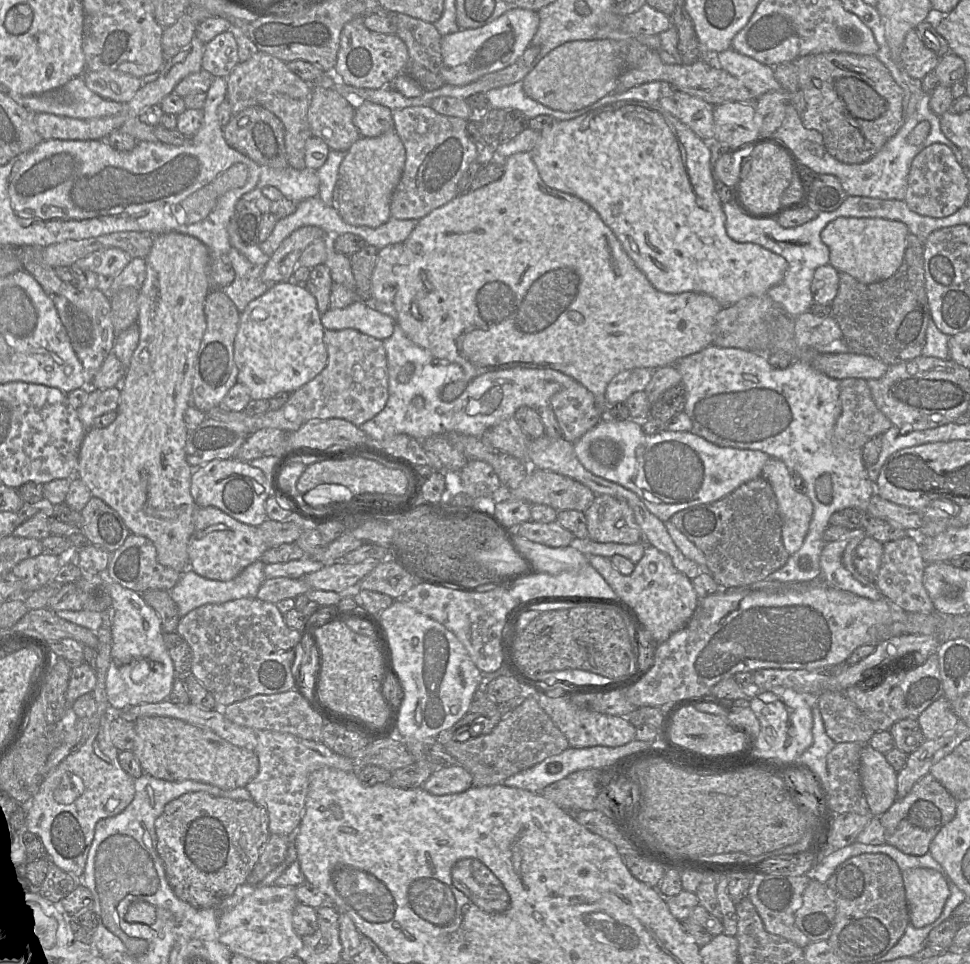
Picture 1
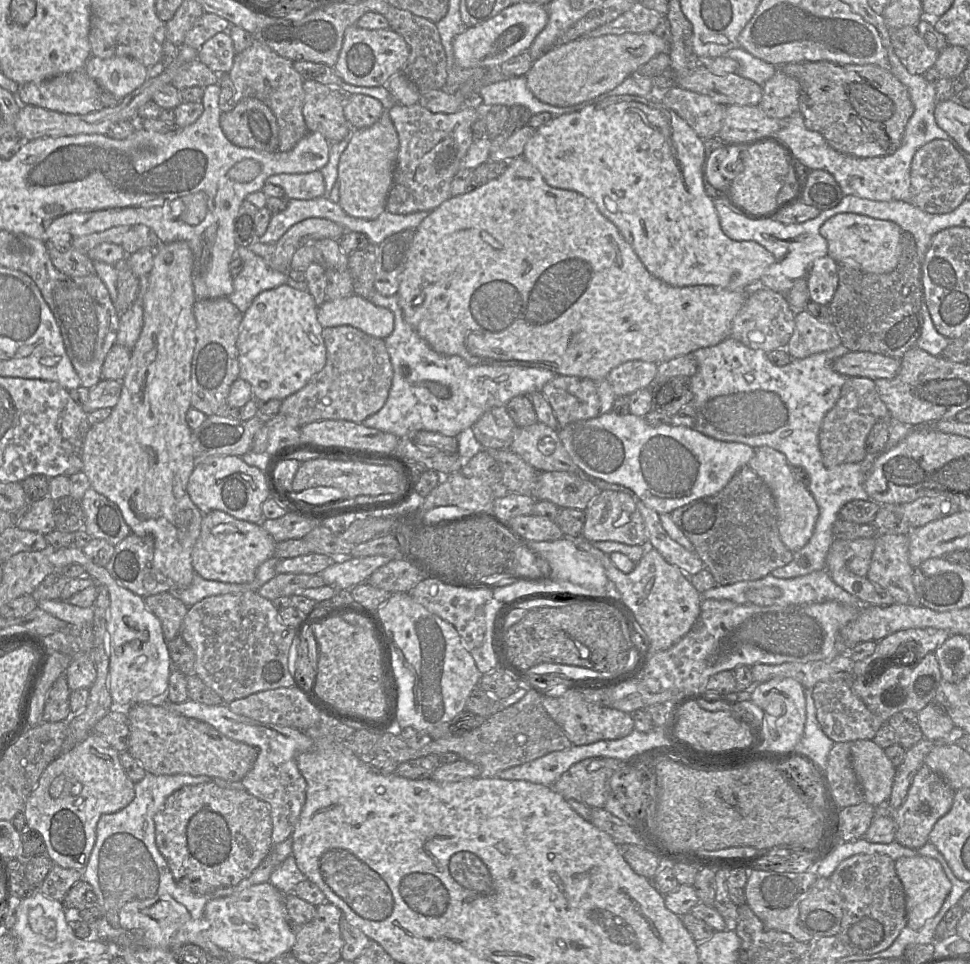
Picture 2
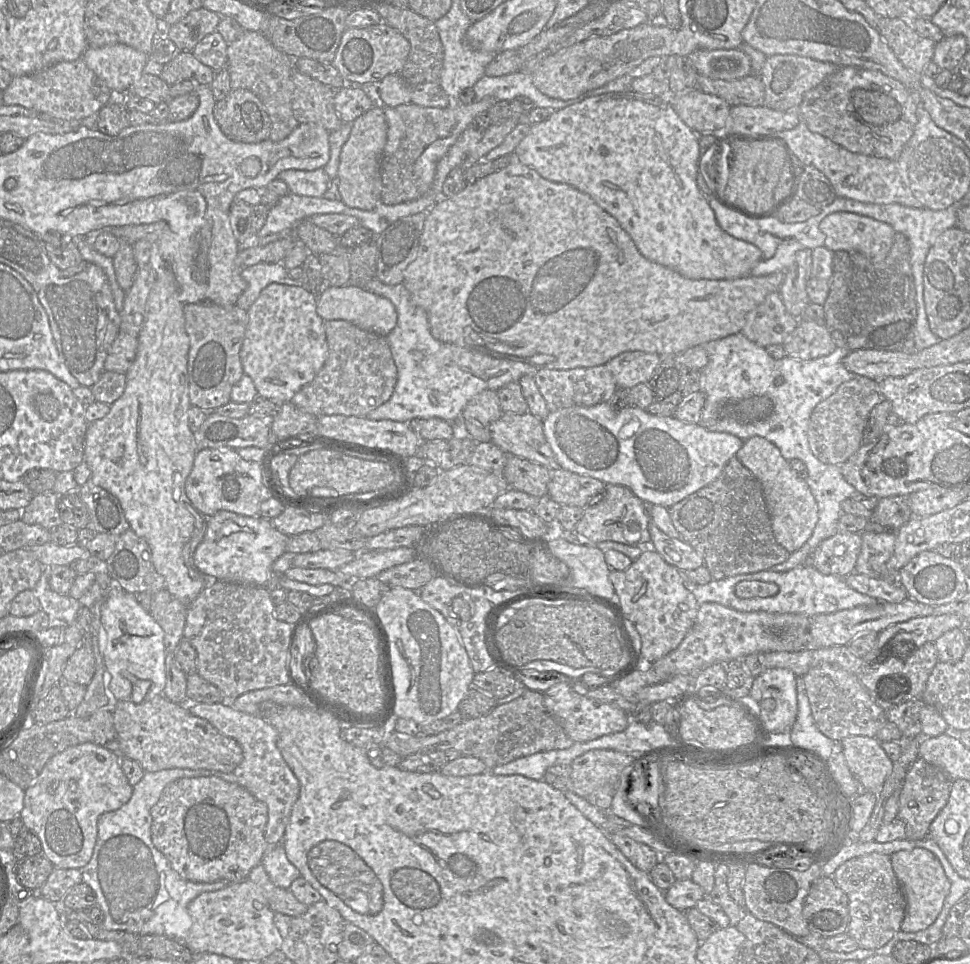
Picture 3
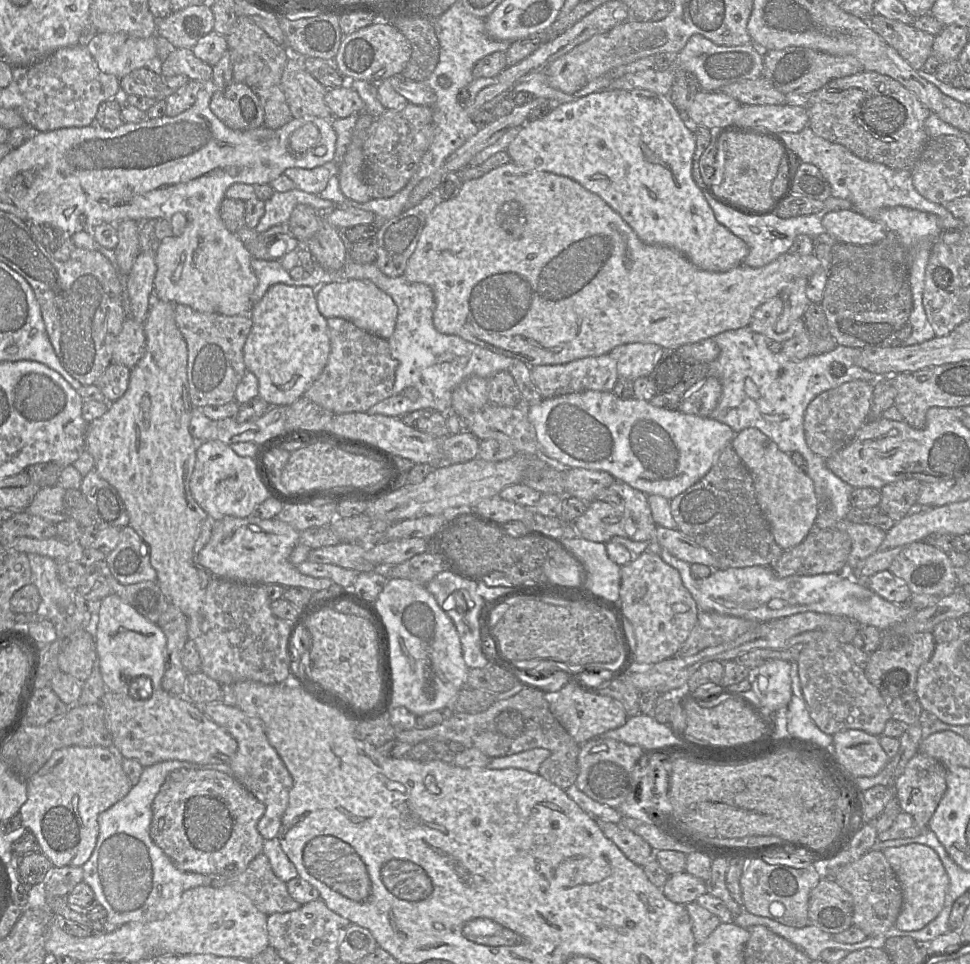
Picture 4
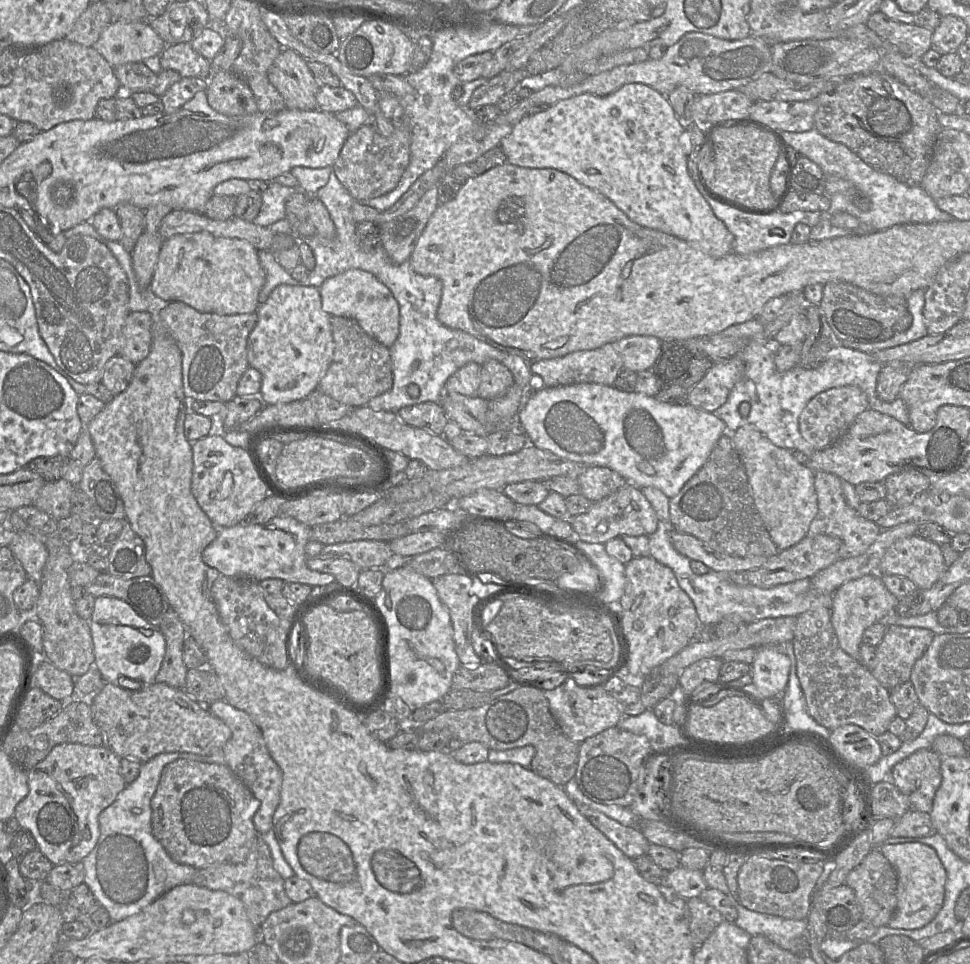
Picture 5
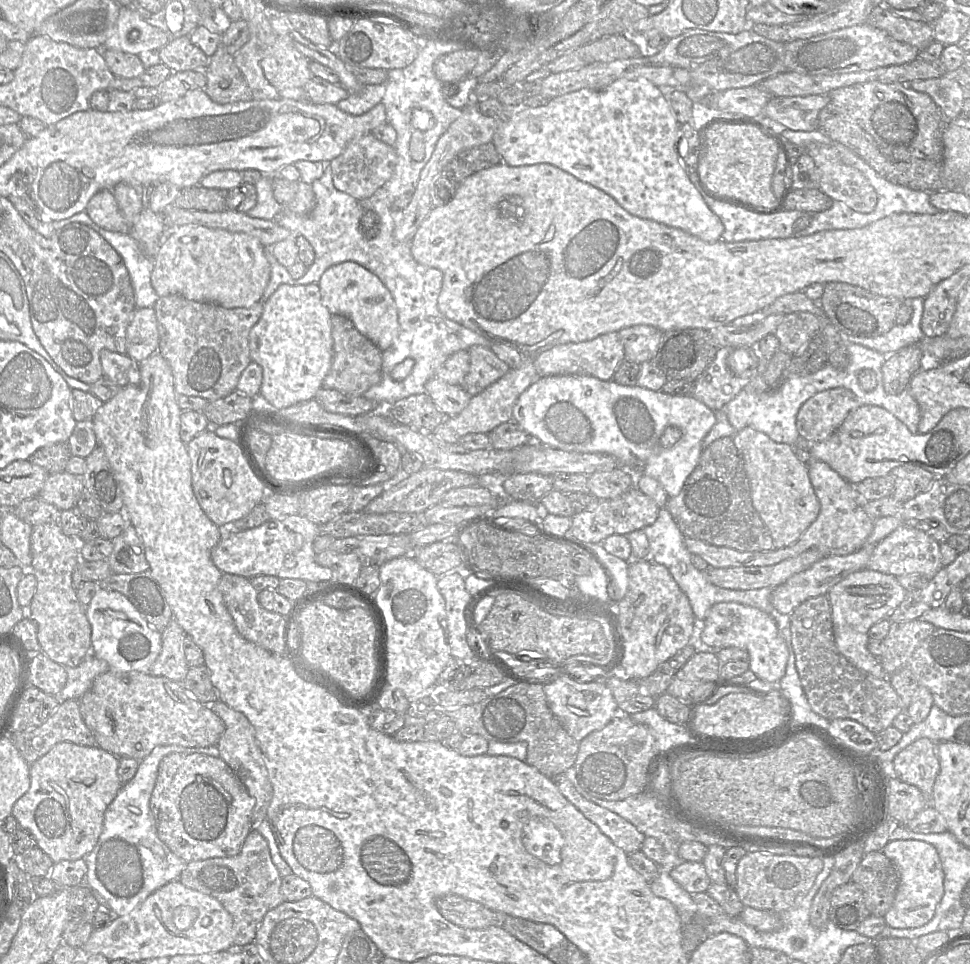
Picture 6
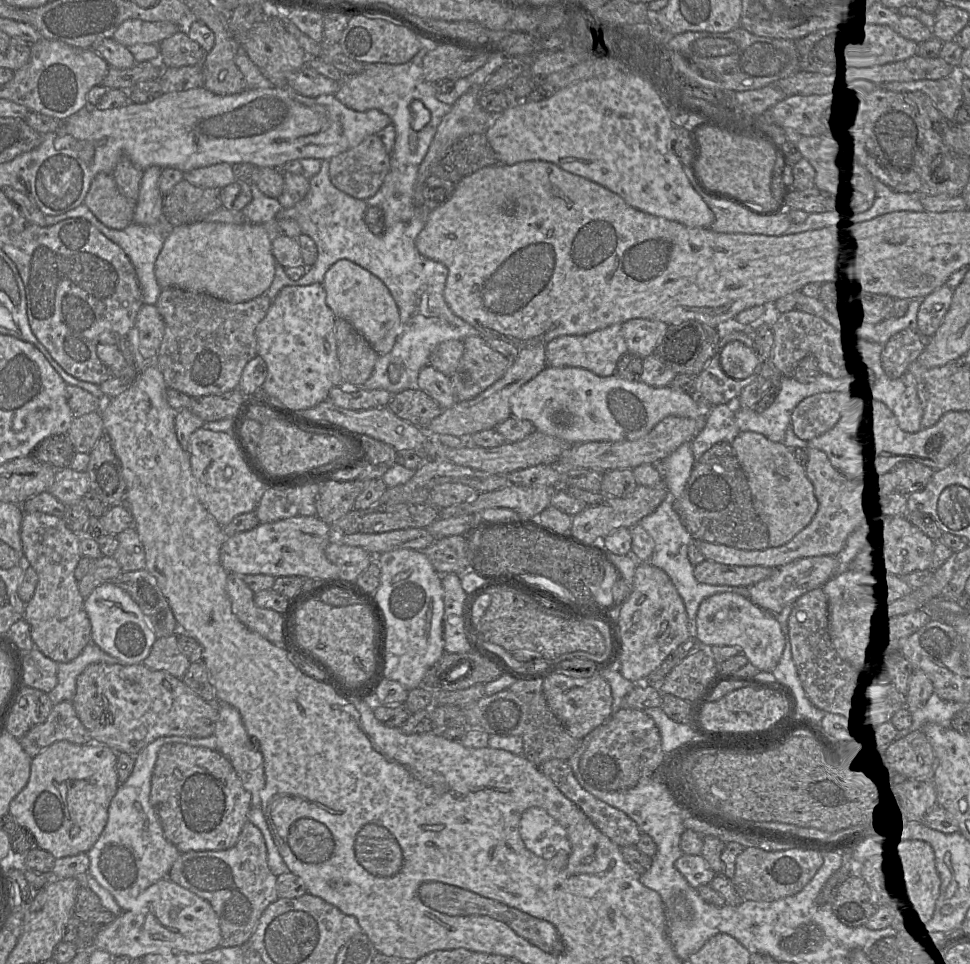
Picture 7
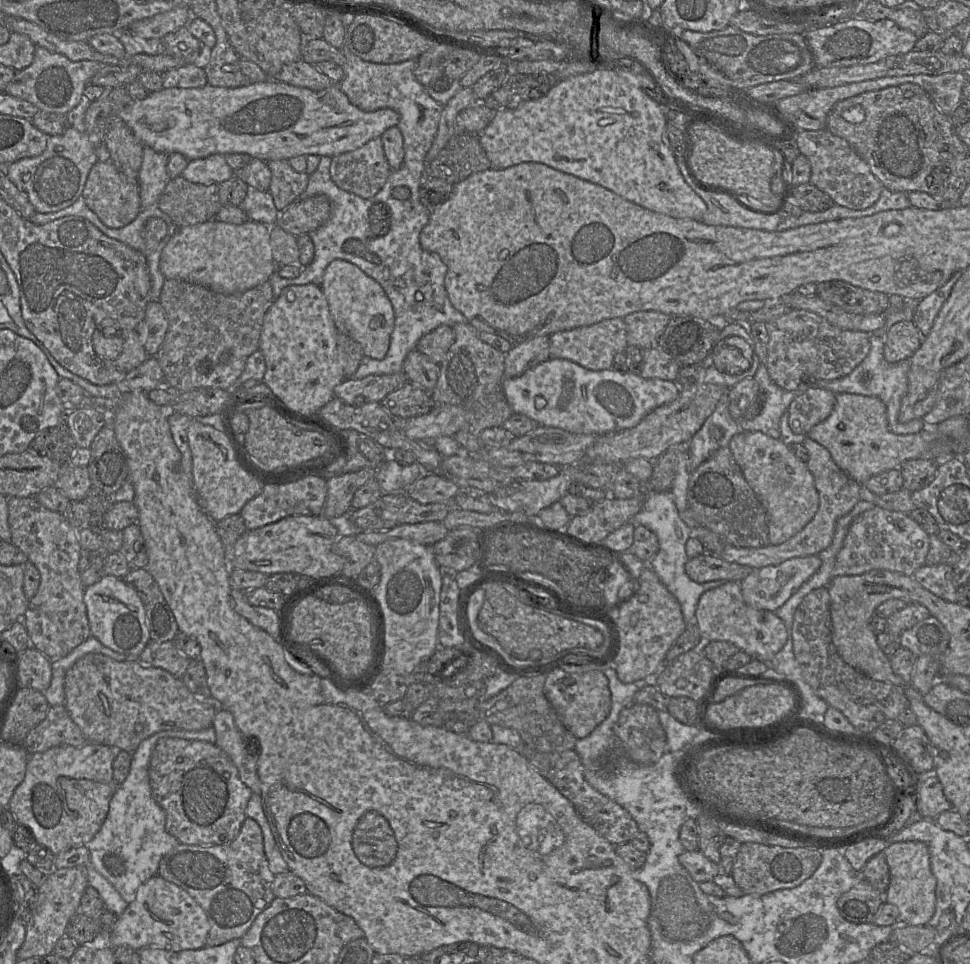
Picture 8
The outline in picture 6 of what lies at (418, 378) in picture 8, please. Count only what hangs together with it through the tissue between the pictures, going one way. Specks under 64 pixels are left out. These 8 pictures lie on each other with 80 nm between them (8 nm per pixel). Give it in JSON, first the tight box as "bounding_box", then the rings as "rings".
{"bounding_box":[425,376,473,417],"rings":[[[436,376],[425,383],[425,391],[447,417],[461,413],[473,397],[461,386],[448,384]]]}

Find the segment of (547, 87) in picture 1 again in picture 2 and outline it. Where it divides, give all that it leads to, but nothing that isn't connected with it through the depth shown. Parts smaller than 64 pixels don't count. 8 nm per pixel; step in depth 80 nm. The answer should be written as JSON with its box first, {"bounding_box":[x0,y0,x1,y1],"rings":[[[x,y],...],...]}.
{"bounding_box":[525,33,669,106],"rings":[[[654,33],[582,36],[558,44],[534,60],[525,75],[527,87],[544,103],[573,106],[614,89],[650,59],[668,50],[669,43]]]}

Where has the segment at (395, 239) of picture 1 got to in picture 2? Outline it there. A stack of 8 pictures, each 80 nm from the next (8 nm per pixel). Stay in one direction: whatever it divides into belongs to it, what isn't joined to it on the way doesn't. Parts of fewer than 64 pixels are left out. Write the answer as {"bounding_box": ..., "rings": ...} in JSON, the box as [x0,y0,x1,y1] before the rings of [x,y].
{"bounding_box":[342,210,430,245],"rings":[[[385,210],[377,219],[366,220],[352,216],[342,217],[347,225],[351,225],[350,231],[359,232],[367,236],[370,243],[379,245],[387,237],[407,229],[416,229],[430,212],[420,211],[411,214],[392,214]]]}

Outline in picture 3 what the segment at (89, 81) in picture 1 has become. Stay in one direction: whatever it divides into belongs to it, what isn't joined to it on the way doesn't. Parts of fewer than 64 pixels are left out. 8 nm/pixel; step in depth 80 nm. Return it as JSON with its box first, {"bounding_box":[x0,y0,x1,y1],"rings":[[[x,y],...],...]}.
{"bounding_box":[82,44,149,95],"rings":[[[114,44],[89,47],[82,59],[116,95],[123,95],[142,76],[149,55],[124,44]]]}

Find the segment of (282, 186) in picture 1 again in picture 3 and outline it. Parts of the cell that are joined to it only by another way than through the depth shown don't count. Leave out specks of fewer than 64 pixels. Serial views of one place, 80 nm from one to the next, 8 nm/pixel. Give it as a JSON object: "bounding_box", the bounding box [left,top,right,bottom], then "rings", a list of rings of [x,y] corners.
{"bounding_box":[277,168,330,197],"rings":[[[323,168],[314,171],[286,170],[277,179],[287,184],[289,193],[308,197],[323,197],[330,184],[329,176]]]}

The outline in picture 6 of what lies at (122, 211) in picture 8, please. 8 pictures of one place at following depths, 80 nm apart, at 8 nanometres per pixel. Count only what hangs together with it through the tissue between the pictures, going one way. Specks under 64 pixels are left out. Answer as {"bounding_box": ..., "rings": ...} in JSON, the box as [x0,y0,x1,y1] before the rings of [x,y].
{"bounding_box":[86,189,128,232],"rings":[[[112,189],[98,191],[86,207],[88,216],[101,228],[112,232],[128,232],[128,227]]]}

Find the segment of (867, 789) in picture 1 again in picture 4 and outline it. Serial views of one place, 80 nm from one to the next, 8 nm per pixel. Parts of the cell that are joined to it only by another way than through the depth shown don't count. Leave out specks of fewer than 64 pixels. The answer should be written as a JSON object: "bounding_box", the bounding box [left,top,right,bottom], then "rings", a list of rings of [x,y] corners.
{"bounding_box":[831,729,890,778],"rings":[[[849,729],[835,733],[831,750],[852,778],[876,776],[890,760],[878,737],[862,730]]]}

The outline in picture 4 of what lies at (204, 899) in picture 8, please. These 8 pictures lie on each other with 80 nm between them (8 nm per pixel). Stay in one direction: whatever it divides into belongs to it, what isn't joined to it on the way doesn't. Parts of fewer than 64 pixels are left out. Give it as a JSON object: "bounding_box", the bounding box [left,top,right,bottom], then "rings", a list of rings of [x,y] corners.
{"bounding_box":[229,853,301,916],"rings":[[[264,853],[257,855],[242,873],[230,878],[229,886],[246,895],[267,916],[301,907],[290,896],[286,883],[275,875]]]}

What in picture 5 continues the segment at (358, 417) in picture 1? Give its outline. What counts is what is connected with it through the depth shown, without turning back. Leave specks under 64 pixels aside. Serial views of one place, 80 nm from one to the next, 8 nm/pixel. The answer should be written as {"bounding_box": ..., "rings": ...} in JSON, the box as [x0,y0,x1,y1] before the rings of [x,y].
{"bounding_box":[317,316,393,409],"rings":[[[330,316],[330,324],[334,353],[317,389],[353,409],[366,406],[372,398],[389,391],[393,385],[389,348],[367,335],[352,319]]]}

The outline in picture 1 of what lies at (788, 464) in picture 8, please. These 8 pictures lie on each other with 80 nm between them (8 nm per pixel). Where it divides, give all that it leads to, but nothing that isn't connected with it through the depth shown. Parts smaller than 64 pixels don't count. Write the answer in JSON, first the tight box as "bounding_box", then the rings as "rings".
{"bounding_box":[761,457,813,555],"rings":[[[770,457],[761,476],[771,485],[775,494],[782,519],[782,542],[792,555],[801,548],[807,535],[813,504],[805,493],[794,488],[791,473],[781,460]]]}

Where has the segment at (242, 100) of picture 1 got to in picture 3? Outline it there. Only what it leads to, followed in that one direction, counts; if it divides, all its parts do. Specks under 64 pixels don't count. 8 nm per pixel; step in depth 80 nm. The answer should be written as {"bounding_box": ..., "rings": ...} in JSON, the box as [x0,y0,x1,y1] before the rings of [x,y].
{"bounding_box":[227,30,300,141],"rings":[[[245,30],[243,35],[227,48],[227,69],[232,90],[249,90],[263,103],[271,121],[270,140],[281,141],[297,128],[300,123],[292,110],[295,90],[292,80],[294,59],[275,48],[262,33]]]}

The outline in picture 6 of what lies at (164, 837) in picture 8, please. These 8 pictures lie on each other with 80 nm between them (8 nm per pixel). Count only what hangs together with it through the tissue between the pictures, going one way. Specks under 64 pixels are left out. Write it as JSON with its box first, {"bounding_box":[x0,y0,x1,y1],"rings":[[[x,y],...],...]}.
{"bounding_box":[84,745,199,917],"rings":[[[161,745],[139,763],[135,776],[121,786],[108,805],[102,833],[93,850],[84,857],[88,870],[85,883],[108,903],[115,917],[129,914],[160,887],[178,880],[187,863],[176,856],[158,837],[150,798],[155,787],[158,767],[168,754],[199,753],[199,747]]]}

